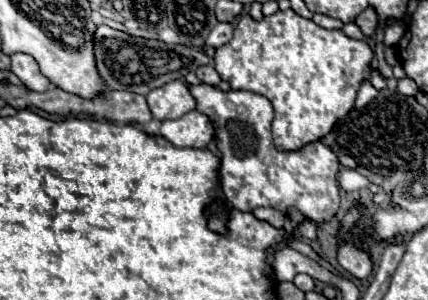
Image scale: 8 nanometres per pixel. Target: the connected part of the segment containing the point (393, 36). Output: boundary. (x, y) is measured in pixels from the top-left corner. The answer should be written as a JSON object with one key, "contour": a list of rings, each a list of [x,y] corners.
{"contour":[[[399,21],[399,23],[393,23],[393,25],[389,25],[387,29],[385,29],[385,45],[387,47],[395,47],[397,45],[397,41],[403,37],[403,33],[405,33],[405,25]]]}

